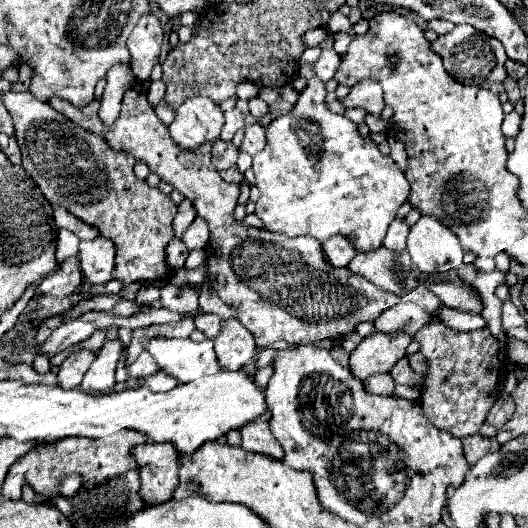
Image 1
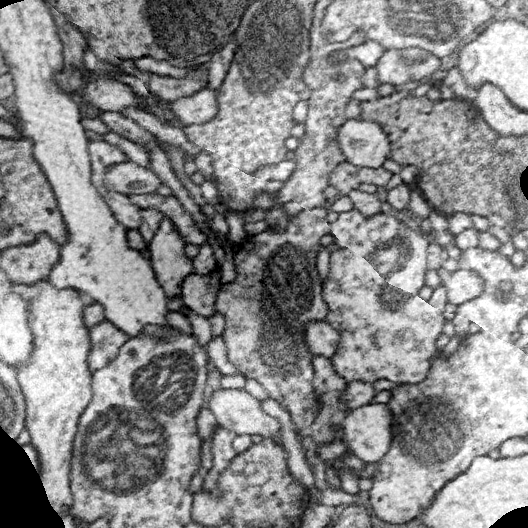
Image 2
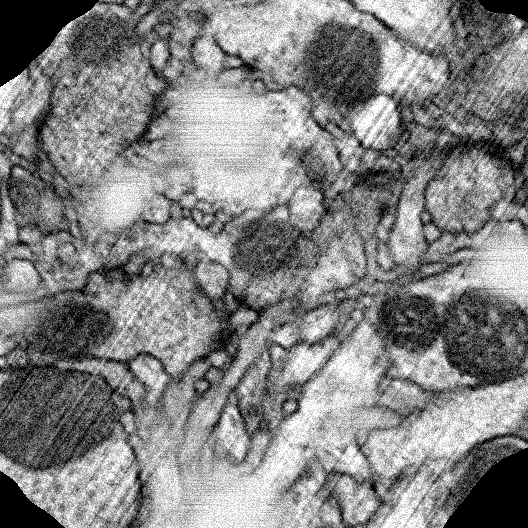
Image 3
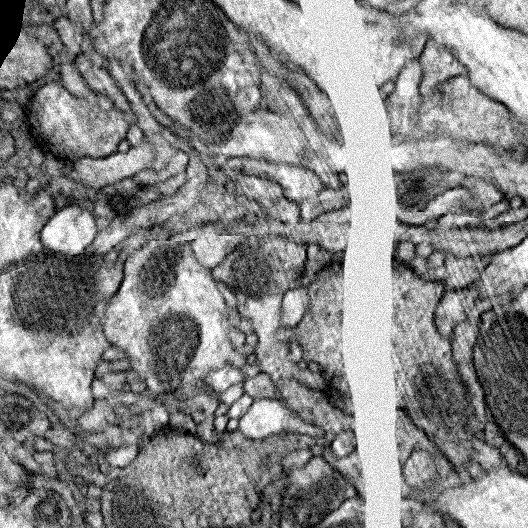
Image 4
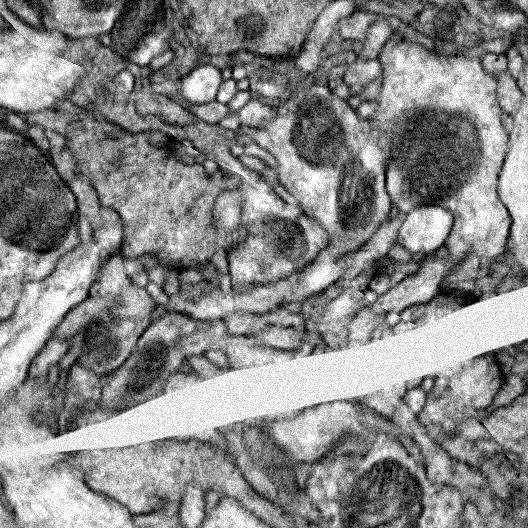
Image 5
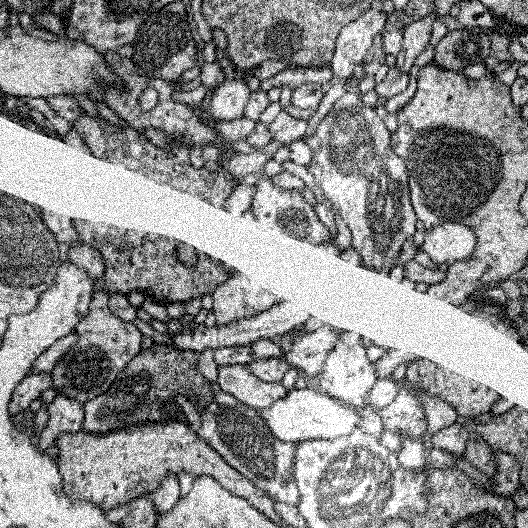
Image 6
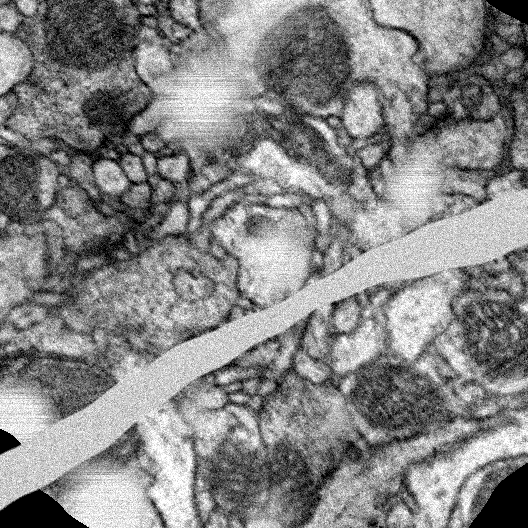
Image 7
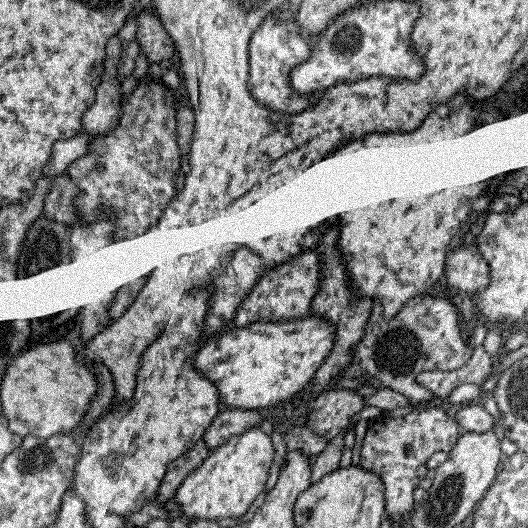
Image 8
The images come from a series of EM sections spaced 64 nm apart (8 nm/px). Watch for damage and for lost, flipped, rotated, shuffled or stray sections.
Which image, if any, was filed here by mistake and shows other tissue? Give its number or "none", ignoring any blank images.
8

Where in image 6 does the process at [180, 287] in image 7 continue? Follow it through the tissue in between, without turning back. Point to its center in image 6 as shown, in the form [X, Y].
[187, 252]

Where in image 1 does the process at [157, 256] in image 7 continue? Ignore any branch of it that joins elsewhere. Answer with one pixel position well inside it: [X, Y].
[77, 170]

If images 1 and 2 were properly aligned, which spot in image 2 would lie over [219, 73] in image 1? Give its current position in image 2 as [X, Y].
[416, 140]

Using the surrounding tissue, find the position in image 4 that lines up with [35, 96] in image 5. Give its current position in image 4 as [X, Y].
[486, 477]

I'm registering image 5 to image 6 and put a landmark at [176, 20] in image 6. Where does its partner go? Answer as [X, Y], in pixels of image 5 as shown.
[154, 4]

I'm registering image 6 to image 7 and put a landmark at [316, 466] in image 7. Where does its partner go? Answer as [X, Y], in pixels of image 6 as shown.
[148, 410]

